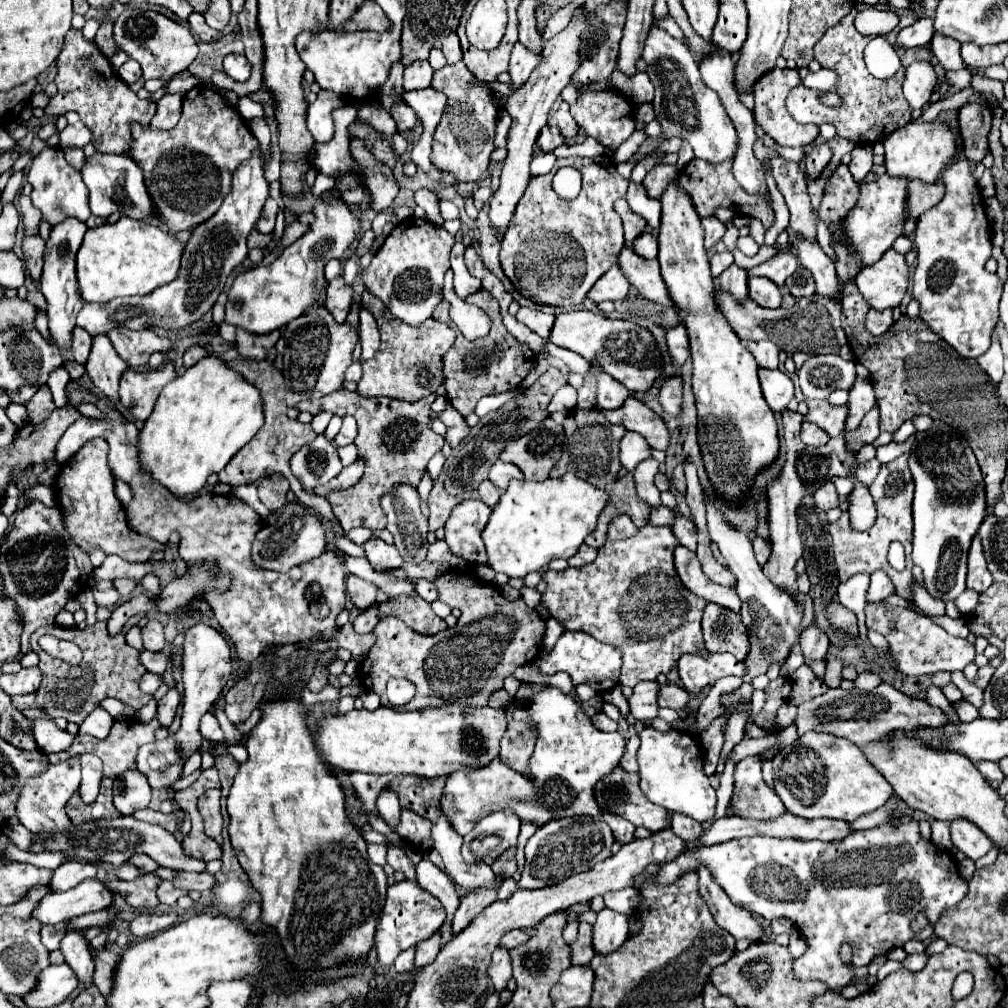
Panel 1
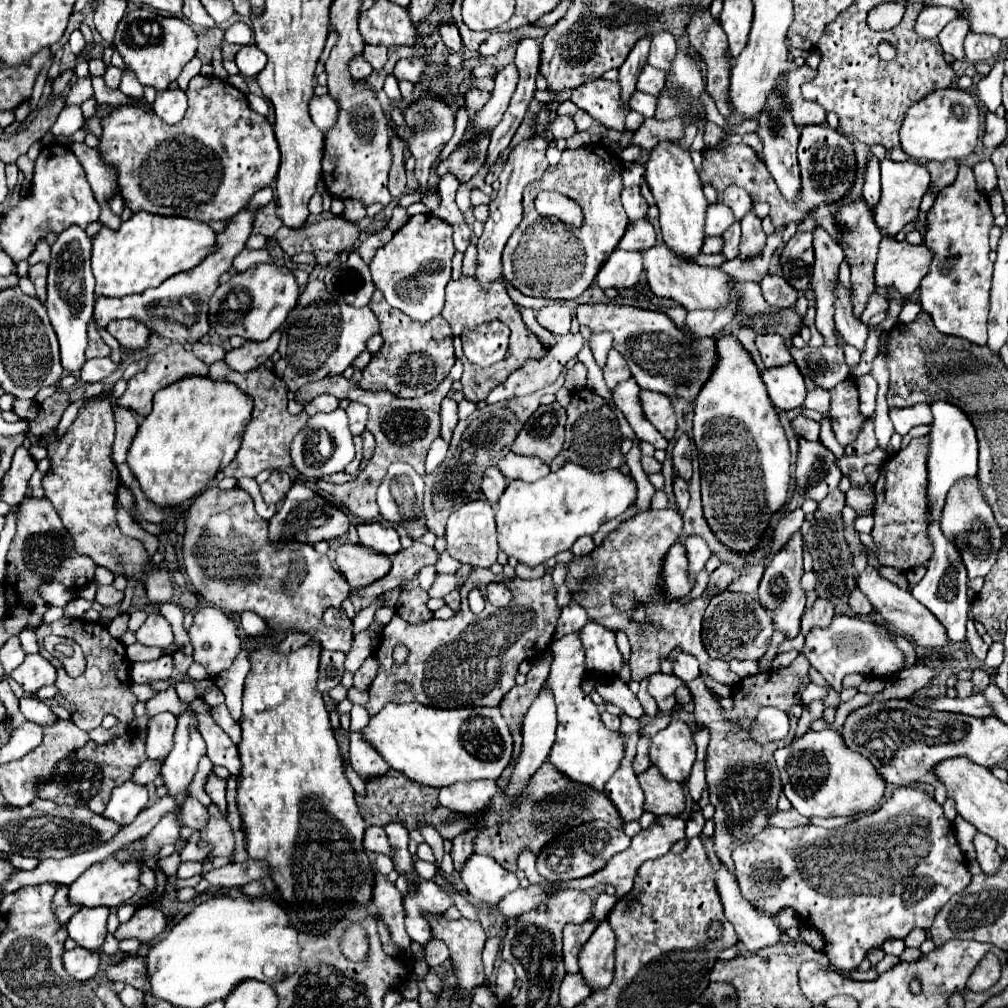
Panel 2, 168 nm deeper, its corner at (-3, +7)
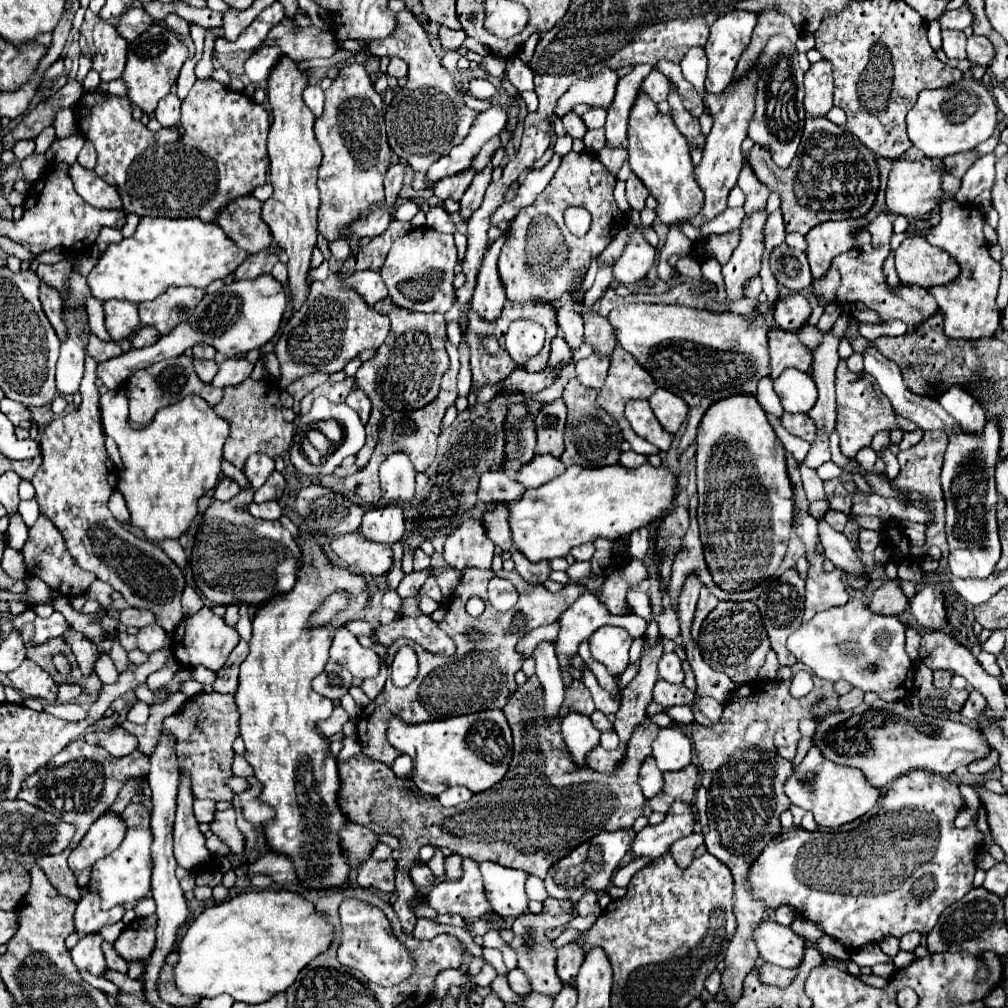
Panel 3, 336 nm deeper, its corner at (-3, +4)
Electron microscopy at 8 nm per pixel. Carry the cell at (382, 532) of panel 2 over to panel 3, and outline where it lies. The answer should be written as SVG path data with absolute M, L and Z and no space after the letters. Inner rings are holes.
M399 505L371 507L361 523L361 533L377 543L395 543L403 537L405 519Z

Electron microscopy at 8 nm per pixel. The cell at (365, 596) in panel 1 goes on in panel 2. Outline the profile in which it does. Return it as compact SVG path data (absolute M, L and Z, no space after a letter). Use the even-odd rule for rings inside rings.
M341 544L337 548L337 566L345 574L349 586L353 590L365 588L379 578L383 578L389 568L391 560L389 556L383 556L371 548L359 546L359 544Z

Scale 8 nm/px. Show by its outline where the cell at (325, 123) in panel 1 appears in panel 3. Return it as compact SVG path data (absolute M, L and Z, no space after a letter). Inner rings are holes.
M309 85L303 91L303 101L313 111L315 117L319 117L323 113L323 91L321 91L319 85Z

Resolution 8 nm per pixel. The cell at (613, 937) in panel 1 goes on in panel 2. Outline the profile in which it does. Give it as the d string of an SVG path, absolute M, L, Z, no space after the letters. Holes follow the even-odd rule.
M603 920L579 954L579 968L593 990L607 988L613 980L613 948L615 932L607 920Z

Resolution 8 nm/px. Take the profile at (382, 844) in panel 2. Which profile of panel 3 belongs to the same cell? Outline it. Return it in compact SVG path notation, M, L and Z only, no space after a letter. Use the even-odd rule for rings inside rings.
M349 823L339 831L339 843L343 843L343 855L347 855L349 863L355 867L355 863L361 863L371 855L371 849L377 845L377 835L369 831L363 825Z

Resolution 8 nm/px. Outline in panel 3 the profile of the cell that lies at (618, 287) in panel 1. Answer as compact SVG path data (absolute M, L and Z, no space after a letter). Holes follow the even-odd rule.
M627 223L627 231L629 239L625 251L621 253L621 257L613 267L615 279L623 285L631 285L643 279L655 261L655 249L647 243L641 229L635 227L633 223Z

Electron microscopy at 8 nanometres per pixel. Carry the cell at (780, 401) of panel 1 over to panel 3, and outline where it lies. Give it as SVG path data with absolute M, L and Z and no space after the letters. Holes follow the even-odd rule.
M795 369L783 371L781 377L773 381L773 389L787 413L807 413L817 399L815 381L807 373Z

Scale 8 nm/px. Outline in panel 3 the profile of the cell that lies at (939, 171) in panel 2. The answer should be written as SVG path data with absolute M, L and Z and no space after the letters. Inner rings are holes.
M967 151L967 153L949 155L949 157L943 159L943 163L945 163L945 169L947 169L951 175L955 175L955 177L961 179L961 177L967 173L967 169L969 169L977 159L979 159L977 151Z

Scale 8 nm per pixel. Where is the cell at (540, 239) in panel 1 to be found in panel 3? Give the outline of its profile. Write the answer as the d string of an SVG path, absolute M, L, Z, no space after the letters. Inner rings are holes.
M567 153L545 191L533 205L521 209L509 223L507 241L501 249L497 269L509 301L529 299L559 299L569 291L579 271L585 271L591 257L603 253L603 249L615 239L615 235L627 225L627 217L621 213L613 199L615 175L611 175L589 153ZM567 207L583 207L591 213L591 229L583 237L571 235L564 223Z

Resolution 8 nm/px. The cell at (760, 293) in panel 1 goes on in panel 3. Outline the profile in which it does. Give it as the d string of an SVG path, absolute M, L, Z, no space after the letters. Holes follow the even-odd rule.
M795 293L791 297L779 299L775 305L775 323L785 331L799 331L811 317L809 301Z

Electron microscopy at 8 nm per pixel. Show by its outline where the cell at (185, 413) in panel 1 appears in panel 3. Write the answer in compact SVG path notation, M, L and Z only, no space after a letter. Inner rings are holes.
M121 389L107 391L101 395L99 401L101 409L101 423L103 431L111 435L119 447L123 467L119 471L119 483L117 491L125 497L131 525L139 527L145 537L153 543L161 543L165 539L179 539L187 533L191 521L197 517L197 501L215 489L219 473L221 473L221 457L223 457L223 443L229 435L229 423L221 419L213 407L209 407L203 399L197 395L189 395L183 401L169 405L165 409L159 409L155 419L141 429L133 429L128 423L128 399L123 397Z

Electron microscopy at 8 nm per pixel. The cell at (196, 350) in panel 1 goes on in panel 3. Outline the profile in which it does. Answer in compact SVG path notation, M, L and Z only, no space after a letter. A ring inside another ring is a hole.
M193 359L195 365L195 373L199 375L199 379L203 383L211 383L213 377L217 375L217 365L215 361L205 361L205 359Z

